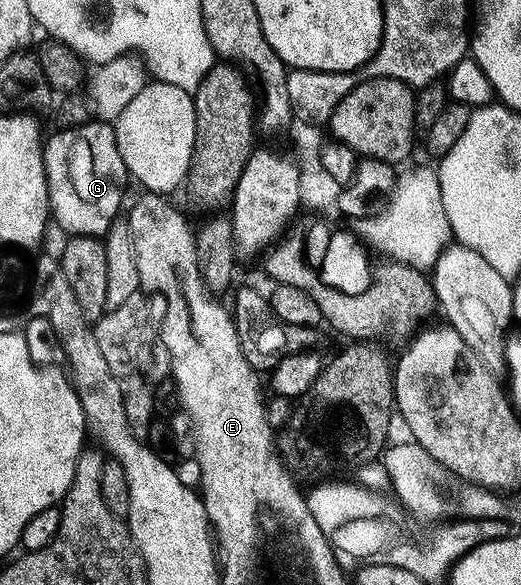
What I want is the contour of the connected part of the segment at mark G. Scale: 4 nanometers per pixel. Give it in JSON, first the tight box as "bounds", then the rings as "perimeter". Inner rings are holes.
{"bounds":[42,119,128,238],"perimeter":[[[91,119],[84,125],[62,127],[57,131],[59,133],[54,133],[51,137],[49,134],[45,138],[42,150],[53,224],[58,224],[66,235],[101,238],[102,233],[108,232],[110,224],[117,219],[118,212],[121,209],[123,212],[122,196],[126,193],[126,181],[128,182],[128,172],[117,146],[114,125]]]}

